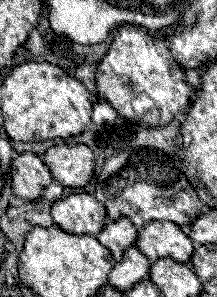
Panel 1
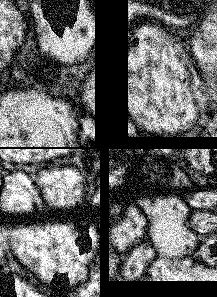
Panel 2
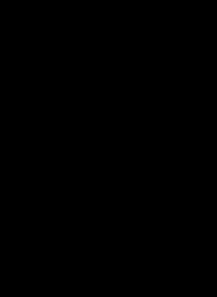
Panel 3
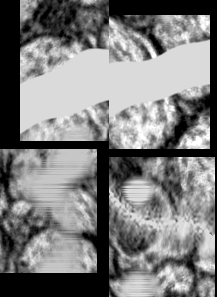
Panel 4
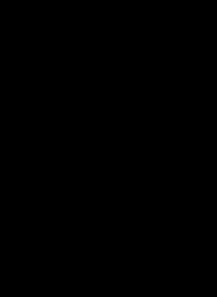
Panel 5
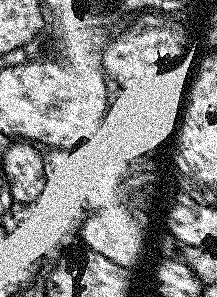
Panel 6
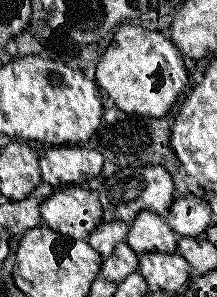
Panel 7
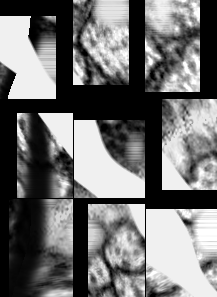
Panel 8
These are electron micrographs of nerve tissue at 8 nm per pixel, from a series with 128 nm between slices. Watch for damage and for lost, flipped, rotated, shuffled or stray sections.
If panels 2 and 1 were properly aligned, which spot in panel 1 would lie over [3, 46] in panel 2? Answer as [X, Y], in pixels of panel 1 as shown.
[16, 26]

